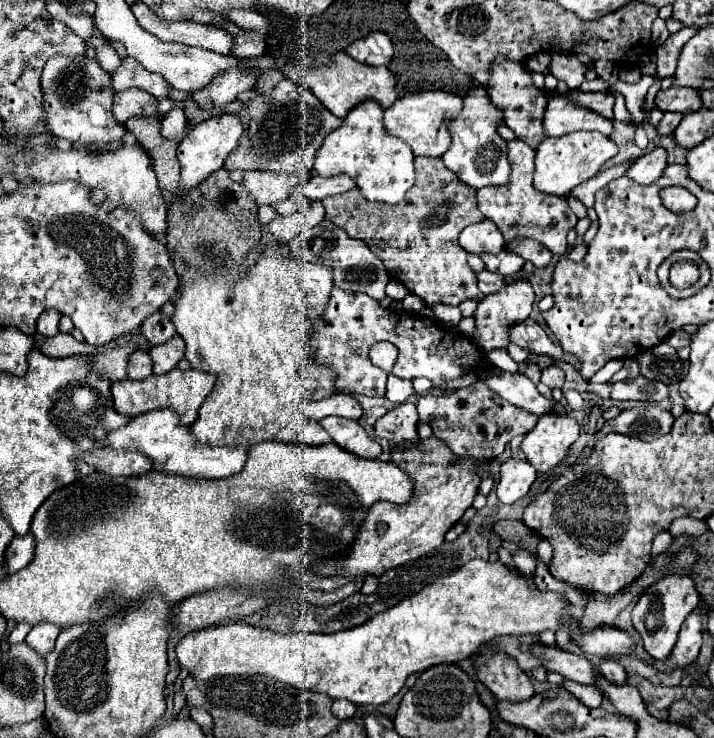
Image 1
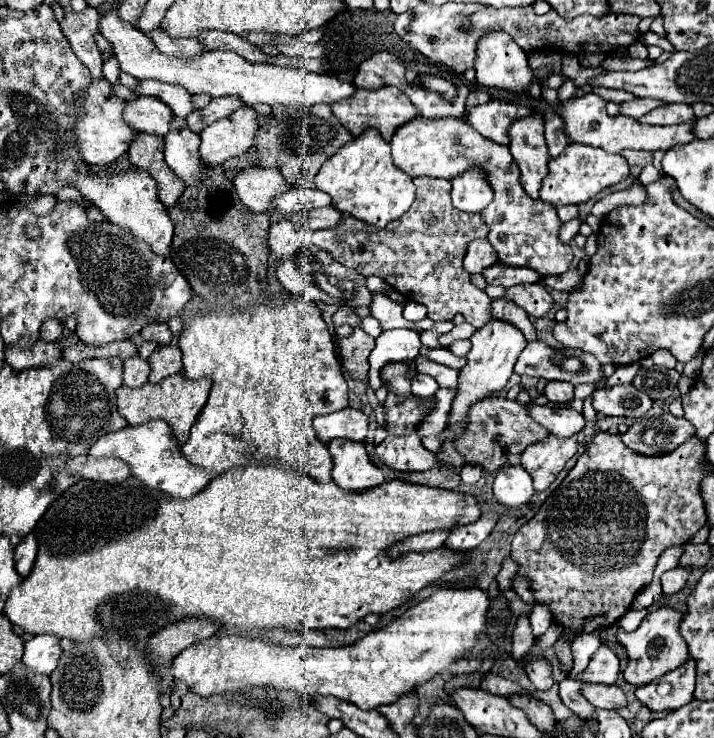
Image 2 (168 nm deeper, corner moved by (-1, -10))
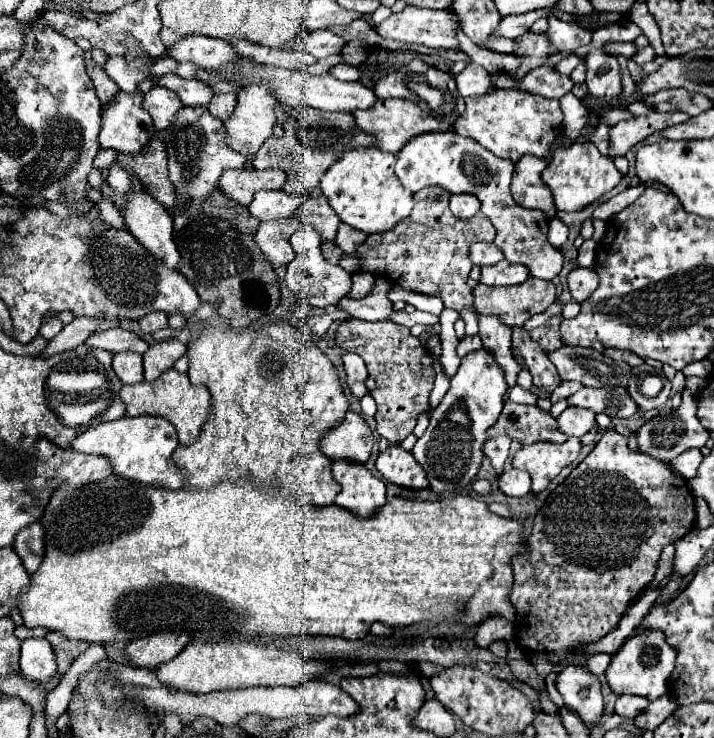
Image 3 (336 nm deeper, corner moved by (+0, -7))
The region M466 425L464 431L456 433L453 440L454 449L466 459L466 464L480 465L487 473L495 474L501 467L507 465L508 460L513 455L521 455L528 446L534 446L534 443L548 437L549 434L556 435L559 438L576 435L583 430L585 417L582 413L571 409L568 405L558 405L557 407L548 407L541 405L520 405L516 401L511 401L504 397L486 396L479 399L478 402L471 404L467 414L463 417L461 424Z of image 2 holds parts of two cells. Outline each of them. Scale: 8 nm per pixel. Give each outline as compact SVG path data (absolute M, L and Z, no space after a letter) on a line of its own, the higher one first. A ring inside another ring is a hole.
M486 396L486 398L479 399L478 402L471 404L461 421L461 424L463 423L466 427L464 427L462 433L460 431L456 433L455 440L453 440L454 449L466 459L466 464L480 465L483 470L491 474L495 474L501 467L507 465L510 457L521 455L528 446L534 446L534 443L540 442L549 435L548 430L543 425L539 425L531 419L527 406L504 397Z
M528 404L527 411L534 422L543 425L549 434L559 438L578 434L585 424L585 417L582 413L569 408L568 405L548 407Z

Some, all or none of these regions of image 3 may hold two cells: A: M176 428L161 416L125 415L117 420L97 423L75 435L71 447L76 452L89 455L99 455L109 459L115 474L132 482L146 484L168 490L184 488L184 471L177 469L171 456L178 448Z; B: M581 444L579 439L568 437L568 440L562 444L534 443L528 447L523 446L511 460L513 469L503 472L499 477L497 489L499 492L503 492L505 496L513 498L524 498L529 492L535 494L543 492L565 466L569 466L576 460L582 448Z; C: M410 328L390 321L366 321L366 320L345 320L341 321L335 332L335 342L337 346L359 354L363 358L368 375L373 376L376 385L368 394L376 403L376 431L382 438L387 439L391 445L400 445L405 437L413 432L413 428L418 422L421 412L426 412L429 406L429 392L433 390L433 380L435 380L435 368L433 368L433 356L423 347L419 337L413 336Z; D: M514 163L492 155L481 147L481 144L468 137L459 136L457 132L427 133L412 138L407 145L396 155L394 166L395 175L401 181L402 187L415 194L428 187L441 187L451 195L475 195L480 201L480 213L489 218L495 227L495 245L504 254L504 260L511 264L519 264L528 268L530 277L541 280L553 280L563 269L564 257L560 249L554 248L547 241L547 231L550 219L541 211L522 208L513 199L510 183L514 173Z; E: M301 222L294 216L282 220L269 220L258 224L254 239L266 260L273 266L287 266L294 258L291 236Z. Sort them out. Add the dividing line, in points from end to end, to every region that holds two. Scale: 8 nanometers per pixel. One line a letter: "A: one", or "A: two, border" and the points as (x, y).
A: one
B: two, border (513, 469), (523, 469), (530, 476), (530, 489), (532, 491)
C: one
D: one
E: one

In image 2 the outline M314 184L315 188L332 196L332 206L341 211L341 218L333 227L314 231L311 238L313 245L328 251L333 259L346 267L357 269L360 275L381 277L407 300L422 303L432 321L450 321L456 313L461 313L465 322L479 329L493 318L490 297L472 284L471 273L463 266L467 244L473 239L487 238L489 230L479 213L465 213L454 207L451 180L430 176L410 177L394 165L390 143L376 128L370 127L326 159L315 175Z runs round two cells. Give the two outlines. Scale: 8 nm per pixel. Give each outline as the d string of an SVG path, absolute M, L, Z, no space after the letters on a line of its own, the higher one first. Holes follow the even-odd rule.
M372 127L326 159L315 175L314 184L315 188L332 196L332 206L338 211L378 227L402 217L414 203L417 192L413 177L394 165L390 143Z
M413 177L417 187L416 199L410 209L399 219L390 221L385 227L370 225L364 220L356 219L346 212L341 212L341 218L333 227L318 229L312 236L312 244L332 254L333 259L351 269L357 269L364 277L381 277L392 289L404 295L407 300L422 303L426 306L429 319L432 321L450 321L456 313L463 315L465 322L479 329L493 318L491 299L483 289L472 284L471 273L463 266L467 244L473 239L487 238L489 230L483 223L479 213L465 213L456 209L451 199L451 180L430 177Z

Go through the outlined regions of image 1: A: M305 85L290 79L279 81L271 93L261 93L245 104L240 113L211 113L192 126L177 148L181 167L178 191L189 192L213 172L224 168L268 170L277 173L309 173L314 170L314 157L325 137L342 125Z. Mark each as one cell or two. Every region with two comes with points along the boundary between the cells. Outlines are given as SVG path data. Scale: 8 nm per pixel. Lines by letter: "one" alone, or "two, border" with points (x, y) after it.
A: two, border (236, 114), (243, 130), (237, 145), (224, 160), (223, 167)

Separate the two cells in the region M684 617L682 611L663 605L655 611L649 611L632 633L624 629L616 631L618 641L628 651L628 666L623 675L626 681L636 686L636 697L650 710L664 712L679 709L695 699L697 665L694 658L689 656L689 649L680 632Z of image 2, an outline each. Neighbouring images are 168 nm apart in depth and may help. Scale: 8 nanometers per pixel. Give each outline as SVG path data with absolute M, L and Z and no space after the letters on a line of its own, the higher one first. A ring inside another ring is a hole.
M663 605L659 609L655 609L655 611L649 611L646 617L642 619L638 629L632 631L632 633L627 633L624 629L616 631L618 641L628 651L628 666L623 672L626 681L636 687L645 685L645 683L651 683L651 681L677 669L679 665L686 662L689 657L689 649L680 632L680 625L684 617L685 615L682 611Z
M689 656L679 665L658 679L638 685L635 694L638 700L650 710L664 712L679 709L695 699L696 661Z

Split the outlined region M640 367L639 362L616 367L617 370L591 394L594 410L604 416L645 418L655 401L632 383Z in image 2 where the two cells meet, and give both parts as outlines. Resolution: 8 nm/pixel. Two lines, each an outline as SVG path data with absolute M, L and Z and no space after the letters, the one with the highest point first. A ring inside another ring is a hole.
M639 362L616 367L617 370L615 370L615 372L609 376L609 378L606 378L601 383L601 388L608 389L613 386L615 387L617 385L626 385L626 383L632 383L636 373L640 371L640 367L641 365Z
M633 383L608 389L600 387L594 390L591 397L596 412L622 418L645 418L655 402L644 391L634 387Z

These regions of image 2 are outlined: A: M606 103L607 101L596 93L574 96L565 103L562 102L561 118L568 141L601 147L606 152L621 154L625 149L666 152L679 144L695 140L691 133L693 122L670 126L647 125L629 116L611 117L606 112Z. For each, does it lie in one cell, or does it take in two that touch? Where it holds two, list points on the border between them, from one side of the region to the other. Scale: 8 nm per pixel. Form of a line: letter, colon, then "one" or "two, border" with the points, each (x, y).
A: one

